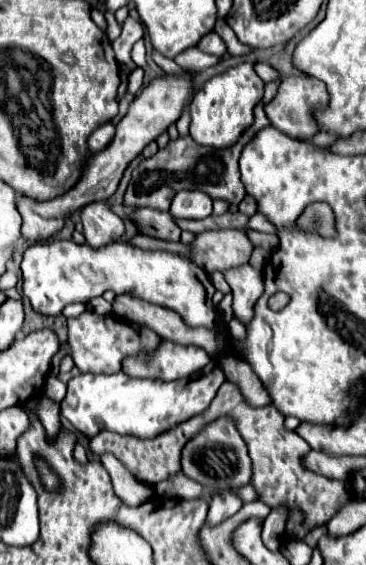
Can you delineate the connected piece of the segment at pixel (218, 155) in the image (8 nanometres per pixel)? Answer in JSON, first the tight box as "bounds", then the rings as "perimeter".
{"bounds":[125,102,271,210],"perimeter":[[[259,102],[255,108],[255,124],[239,138],[239,142],[233,148],[225,148],[225,150],[203,148],[203,146],[195,144],[191,140],[191,136],[177,138],[175,142],[169,142],[155,156],[143,160],[141,166],[135,170],[135,174],[129,182],[129,188],[125,192],[125,204],[133,206],[133,208],[149,206],[155,210],[169,210],[171,200],[179,190],[203,190],[213,200],[225,200],[229,204],[239,204],[245,198],[245,188],[243,188],[239,164],[237,164],[241,150],[259,130],[267,128],[269,124],[271,122],[265,116],[263,102]]]}

